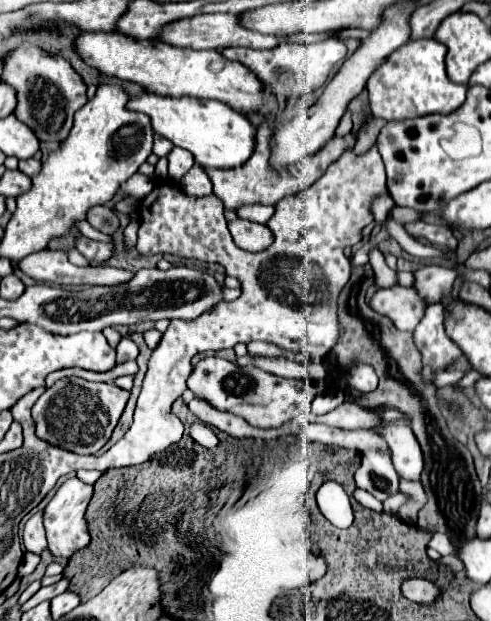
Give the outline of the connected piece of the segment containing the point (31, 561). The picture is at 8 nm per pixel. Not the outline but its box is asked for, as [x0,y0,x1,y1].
[17,554,39,578]

